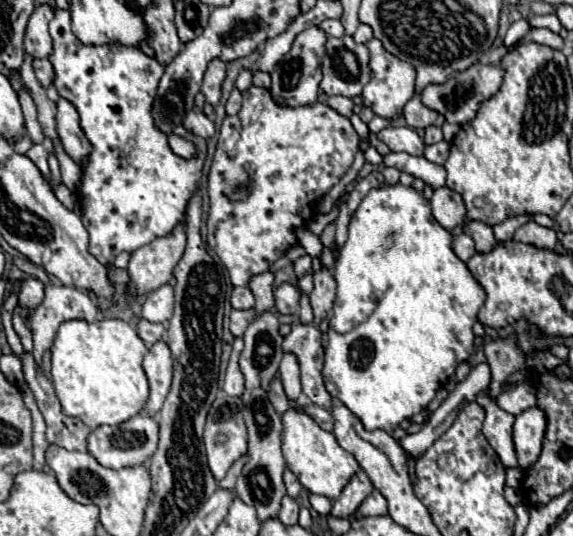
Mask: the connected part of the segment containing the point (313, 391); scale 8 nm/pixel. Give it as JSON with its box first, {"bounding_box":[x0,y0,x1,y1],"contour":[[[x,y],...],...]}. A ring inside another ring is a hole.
{"bounding_box":[283,324,331,408],"contour":[[[293,324],[289,336],[283,340],[283,352],[293,354],[301,366],[301,386],[303,392],[317,406],[329,408],[331,396],[323,386],[321,368],[323,368],[323,344],[321,330],[313,324]]]}

